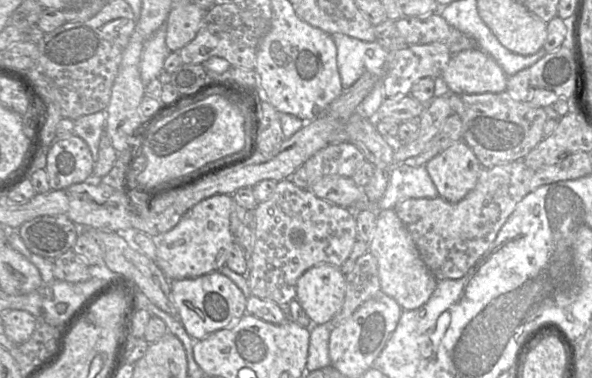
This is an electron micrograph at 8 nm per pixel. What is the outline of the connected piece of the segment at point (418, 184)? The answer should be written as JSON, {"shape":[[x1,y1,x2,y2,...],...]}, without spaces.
{"shape":[[404,164,394,165,386,191,382,198,371,206,375,211,393,209,395,205,408,198,437,198,439,193,425,166,411,167]]}

